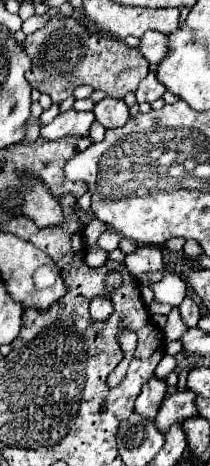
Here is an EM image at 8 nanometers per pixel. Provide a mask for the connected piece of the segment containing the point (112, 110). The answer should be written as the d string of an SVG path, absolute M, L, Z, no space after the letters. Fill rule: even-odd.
M104 97L100 103L96 103L94 115L96 115L96 121L104 125L106 129L122 127L130 119L126 103L120 99L112 99L112 97Z

